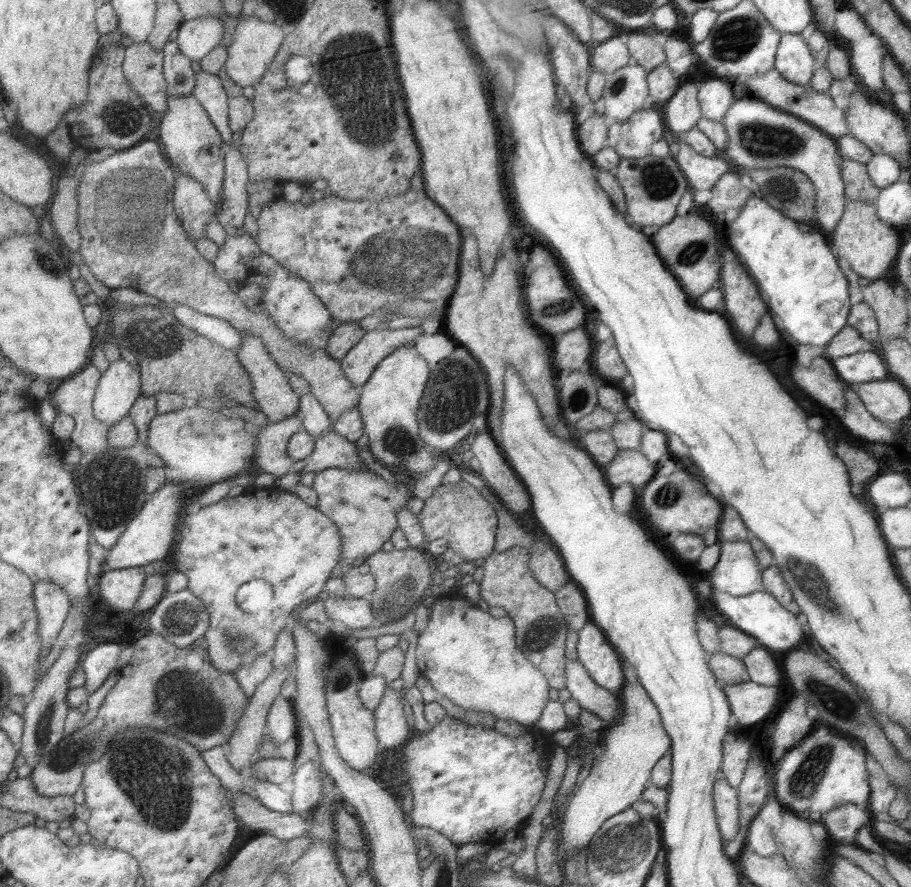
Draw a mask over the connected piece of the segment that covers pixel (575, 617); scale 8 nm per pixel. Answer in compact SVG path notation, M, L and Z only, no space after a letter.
M569 582L561 586L561 590L555 592L555 598L557 598L557 606L561 614L565 616L567 628L571 628L573 632L579 632L591 620L587 610L587 600L577 584Z

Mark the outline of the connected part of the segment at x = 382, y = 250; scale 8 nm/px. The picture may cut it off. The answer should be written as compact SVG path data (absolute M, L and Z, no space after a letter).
M407 190L403 194L393 194L375 202L369 200L343 200L337 196L325 196L323 200L313 202L311 206L303 206L301 202L285 202L283 198L275 198L271 200L263 212L257 218L257 246L261 248L261 252L269 254L277 264L281 264L285 270L289 270L295 276L301 276L313 290L313 294L325 304L325 308L329 310L331 318L339 320L339 322L355 322L361 320L365 316L371 316L375 310L383 310L383 308L397 308L399 304L403 304L405 300L425 300L425 302L435 302L435 300L449 300L457 288L457 278L459 278L459 254L461 254L461 232L459 226L421 190L421 192L413 192Z

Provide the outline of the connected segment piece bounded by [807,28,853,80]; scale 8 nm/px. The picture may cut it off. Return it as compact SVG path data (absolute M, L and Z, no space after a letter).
M815 28L815 32L807 40L807 46L815 58L815 68L825 66L835 80L845 80L845 76L853 72L847 54L837 44L833 44L833 40L825 36L821 30Z

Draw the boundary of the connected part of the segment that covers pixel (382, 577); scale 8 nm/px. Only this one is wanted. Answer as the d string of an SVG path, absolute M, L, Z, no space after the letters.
M407 548L407 550L391 550L391 552L375 552L367 558L369 574L375 578L375 590L369 594L367 602L375 616L375 628L381 624L395 624L405 618L407 612L413 612L417 604L427 598L427 590L433 584L433 566L429 566L425 552Z

